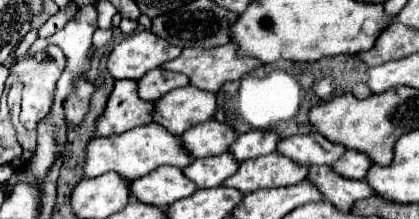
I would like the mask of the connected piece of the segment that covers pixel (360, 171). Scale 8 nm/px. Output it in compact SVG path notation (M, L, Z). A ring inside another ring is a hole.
M345 151L333 165L331 169L347 179L365 179L367 169L371 167L371 159L367 159L367 155L359 153L359 151Z

